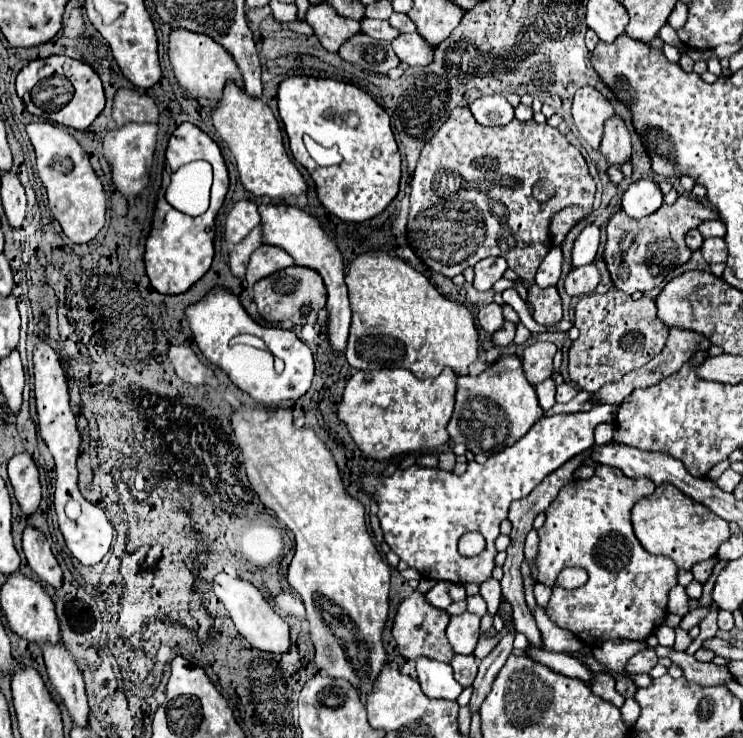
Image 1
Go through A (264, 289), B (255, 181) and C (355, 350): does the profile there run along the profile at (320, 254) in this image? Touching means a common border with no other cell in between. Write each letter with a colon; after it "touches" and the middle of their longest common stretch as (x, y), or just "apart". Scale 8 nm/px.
A: touches (320, 277)
B: touches (274, 202)
C: touches (350, 307)

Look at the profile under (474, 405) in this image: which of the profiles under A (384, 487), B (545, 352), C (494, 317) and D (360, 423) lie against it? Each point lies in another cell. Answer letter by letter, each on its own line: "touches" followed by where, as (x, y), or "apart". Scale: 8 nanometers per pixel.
A: touches (518, 439)
B: touches (524, 373)
C: apart
D: touches (453, 410)

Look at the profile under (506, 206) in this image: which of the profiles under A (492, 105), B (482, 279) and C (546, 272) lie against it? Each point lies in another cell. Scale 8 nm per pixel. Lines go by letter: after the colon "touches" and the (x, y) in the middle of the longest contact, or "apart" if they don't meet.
A: touches (487, 125)
B: touches (494, 256)
C: touches (538, 268)

